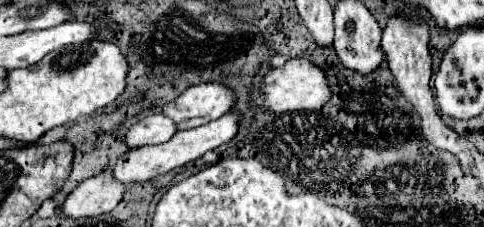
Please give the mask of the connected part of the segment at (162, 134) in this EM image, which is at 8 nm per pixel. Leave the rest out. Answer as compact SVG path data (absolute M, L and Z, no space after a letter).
M153 114L137 120L123 136L123 142L129 148L157 145L167 142L177 131L177 126L170 118Z

